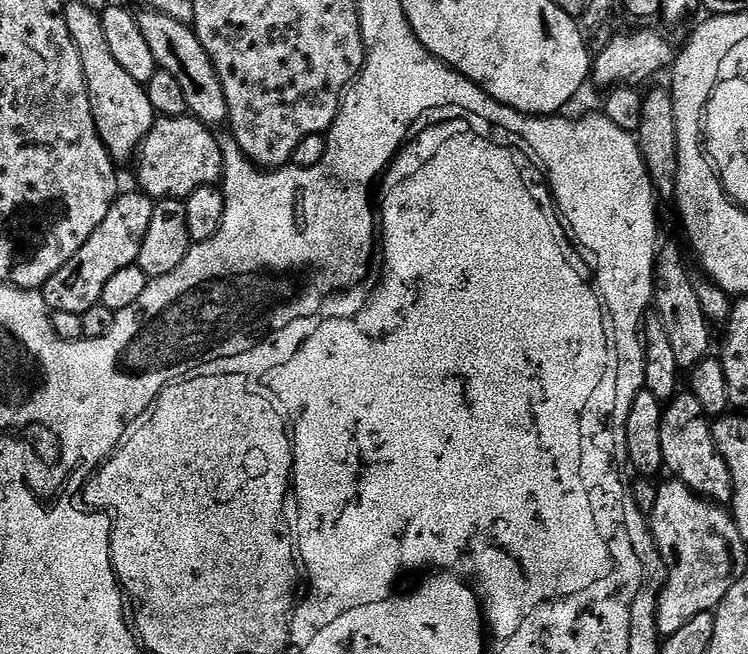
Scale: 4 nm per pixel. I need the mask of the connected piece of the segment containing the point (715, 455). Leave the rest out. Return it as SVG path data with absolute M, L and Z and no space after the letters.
M681 390L675 398L667 401L661 418L661 450L663 467L672 471L669 473L675 479L706 500L721 506L731 505L732 475L712 437L710 417L691 390Z

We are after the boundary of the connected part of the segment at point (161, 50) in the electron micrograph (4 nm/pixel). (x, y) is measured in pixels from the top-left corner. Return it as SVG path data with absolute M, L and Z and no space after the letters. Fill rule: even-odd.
M147 10L136 12L138 30L146 38L150 50L156 59L156 67L161 72L171 74L182 89L186 98L188 112L209 126L228 124L228 107L222 90L222 82L210 62L210 54L202 50L202 42L198 42L195 28L174 22L174 18L166 18L166 14L158 14Z

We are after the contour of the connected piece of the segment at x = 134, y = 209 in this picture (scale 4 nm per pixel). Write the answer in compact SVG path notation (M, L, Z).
M133 190L121 191L110 206L110 214L102 218L102 226L86 238L82 250L58 270L44 283L42 295L52 312L65 312L83 316L90 306L100 303L102 290L106 290L106 282L118 274L118 270L126 270L126 266L136 263L138 254L142 254L142 242L146 242L146 230L150 230L150 218L154 218L154 201L144 192Z

